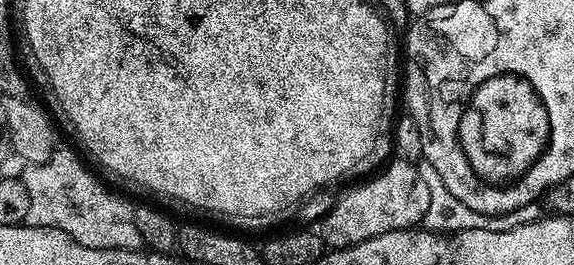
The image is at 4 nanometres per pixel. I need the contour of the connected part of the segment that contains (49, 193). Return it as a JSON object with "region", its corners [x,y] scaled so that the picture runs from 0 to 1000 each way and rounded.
{"region":[[[96,558],[89,592],[47,619],[44,634],[35,653],[42,706],[49,706],[44,845],[103,864],[132,902],[132,917],[162,940],[249,936],[233,823],[235,777],[204,743],[188,702],[176,698],[125,566]]]}

